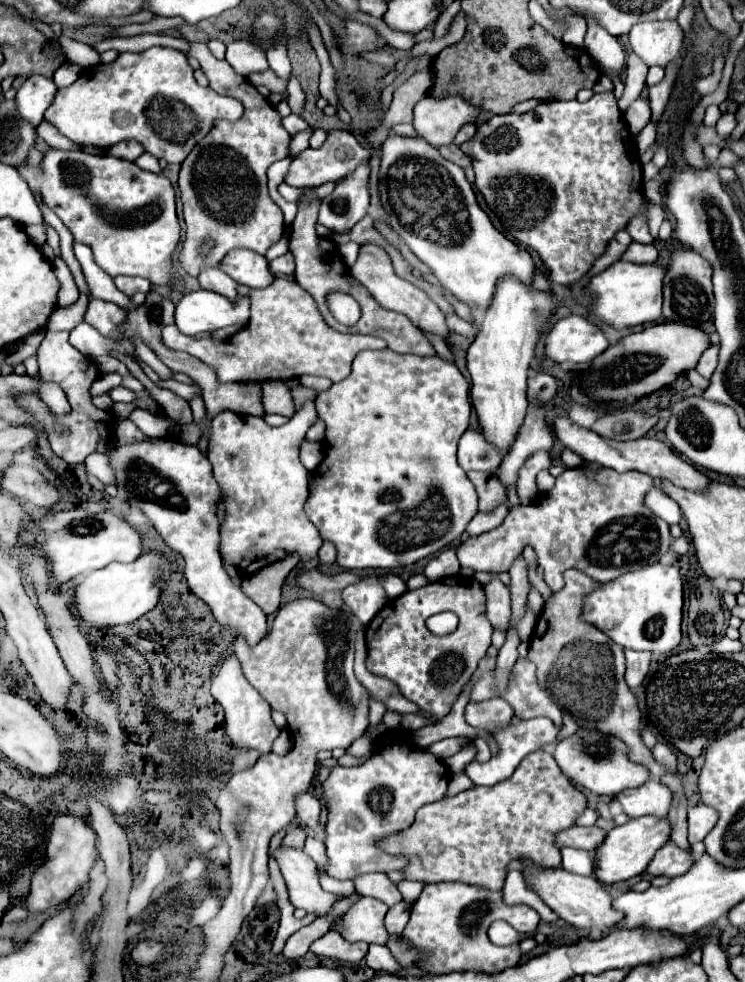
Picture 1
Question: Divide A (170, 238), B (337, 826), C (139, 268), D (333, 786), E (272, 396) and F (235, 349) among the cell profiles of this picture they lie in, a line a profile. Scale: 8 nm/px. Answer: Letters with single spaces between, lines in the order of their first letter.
A C
B D
E
F

